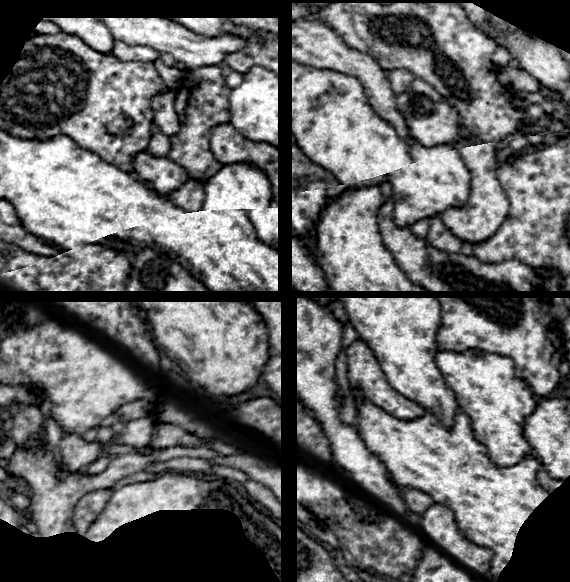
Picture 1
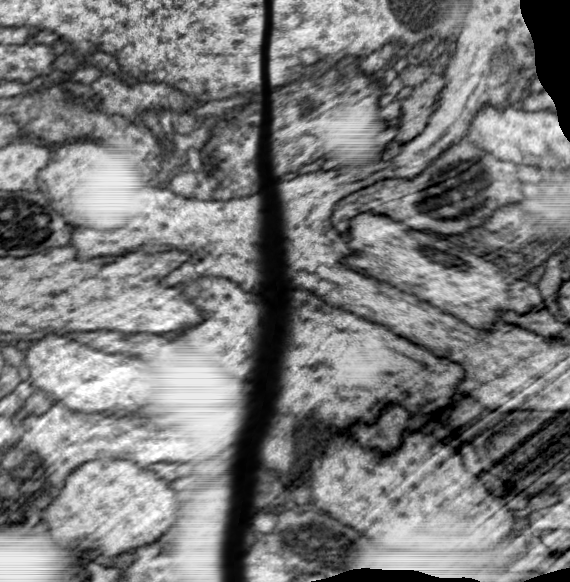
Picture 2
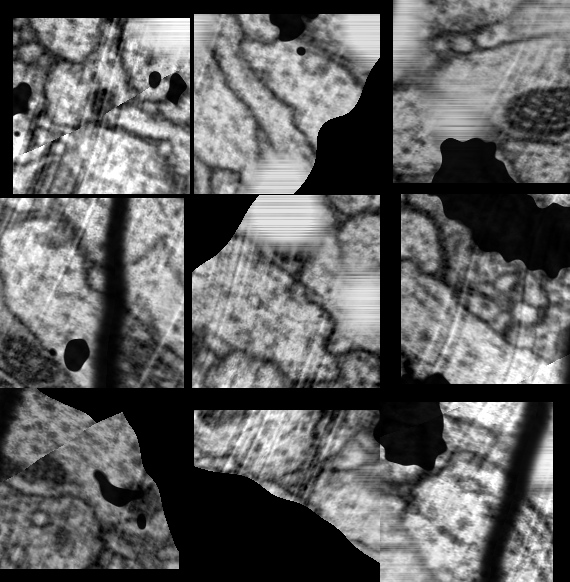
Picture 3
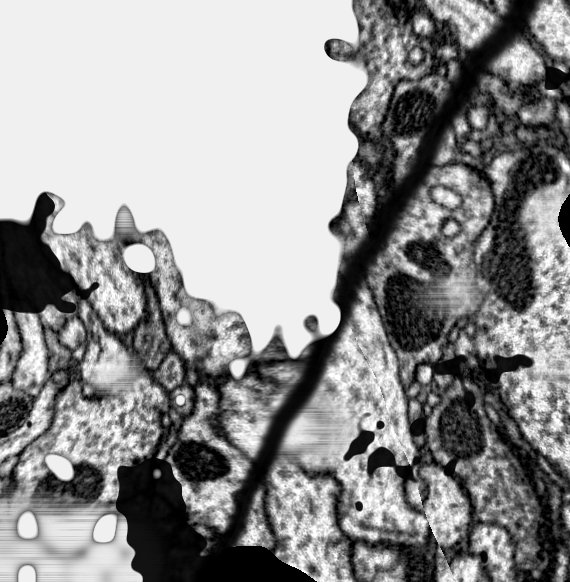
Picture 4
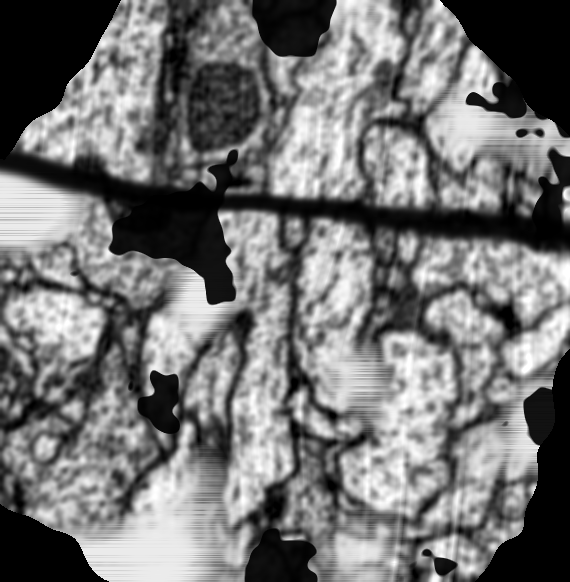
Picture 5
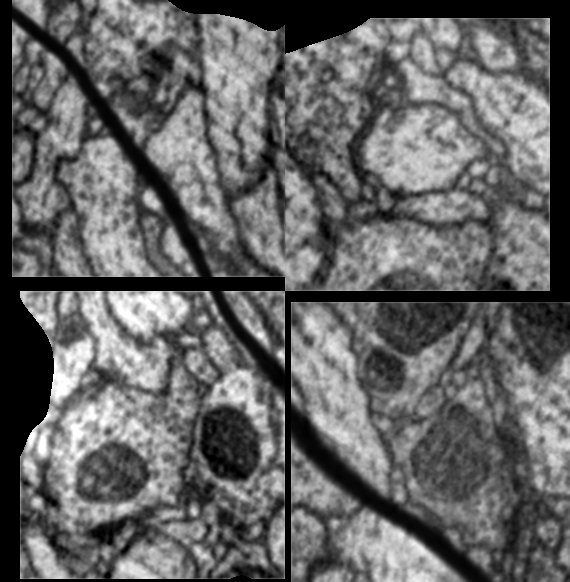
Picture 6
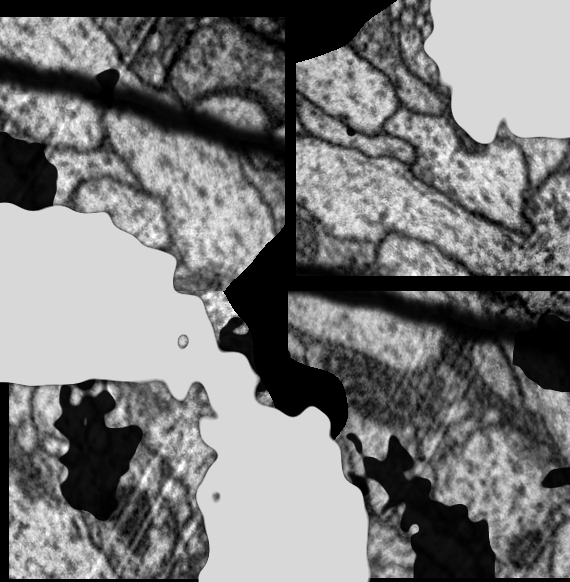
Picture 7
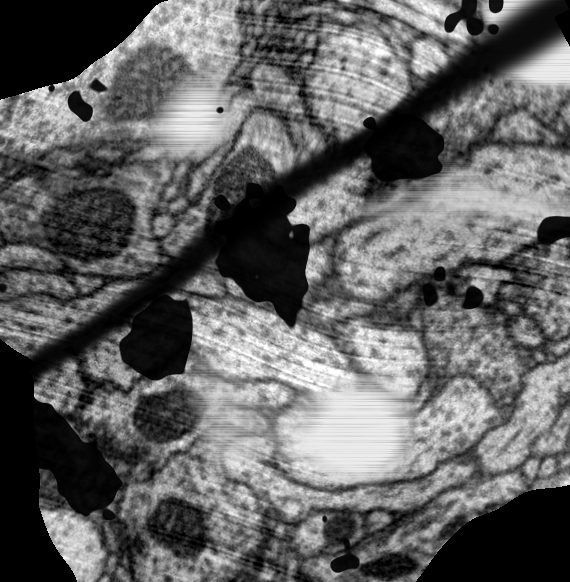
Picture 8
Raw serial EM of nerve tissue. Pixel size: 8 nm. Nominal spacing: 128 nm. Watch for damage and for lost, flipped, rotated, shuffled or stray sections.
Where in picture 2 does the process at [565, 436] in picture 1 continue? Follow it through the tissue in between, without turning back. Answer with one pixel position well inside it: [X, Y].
[87, 381]

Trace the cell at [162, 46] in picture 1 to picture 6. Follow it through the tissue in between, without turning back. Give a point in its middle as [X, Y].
[41, 198]

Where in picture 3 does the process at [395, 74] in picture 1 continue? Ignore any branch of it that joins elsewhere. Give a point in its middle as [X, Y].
[348, 457]

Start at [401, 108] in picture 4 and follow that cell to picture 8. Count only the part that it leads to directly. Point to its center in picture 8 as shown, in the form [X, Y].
[353, 83]

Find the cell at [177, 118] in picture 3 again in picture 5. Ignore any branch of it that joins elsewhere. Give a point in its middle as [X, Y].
[409, 242]

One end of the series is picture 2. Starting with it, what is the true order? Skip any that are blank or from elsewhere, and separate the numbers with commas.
2, 7, 3, 4, 5, 6, 8, 1

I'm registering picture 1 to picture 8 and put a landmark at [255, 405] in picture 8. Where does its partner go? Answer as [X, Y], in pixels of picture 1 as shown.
[420, 238]

